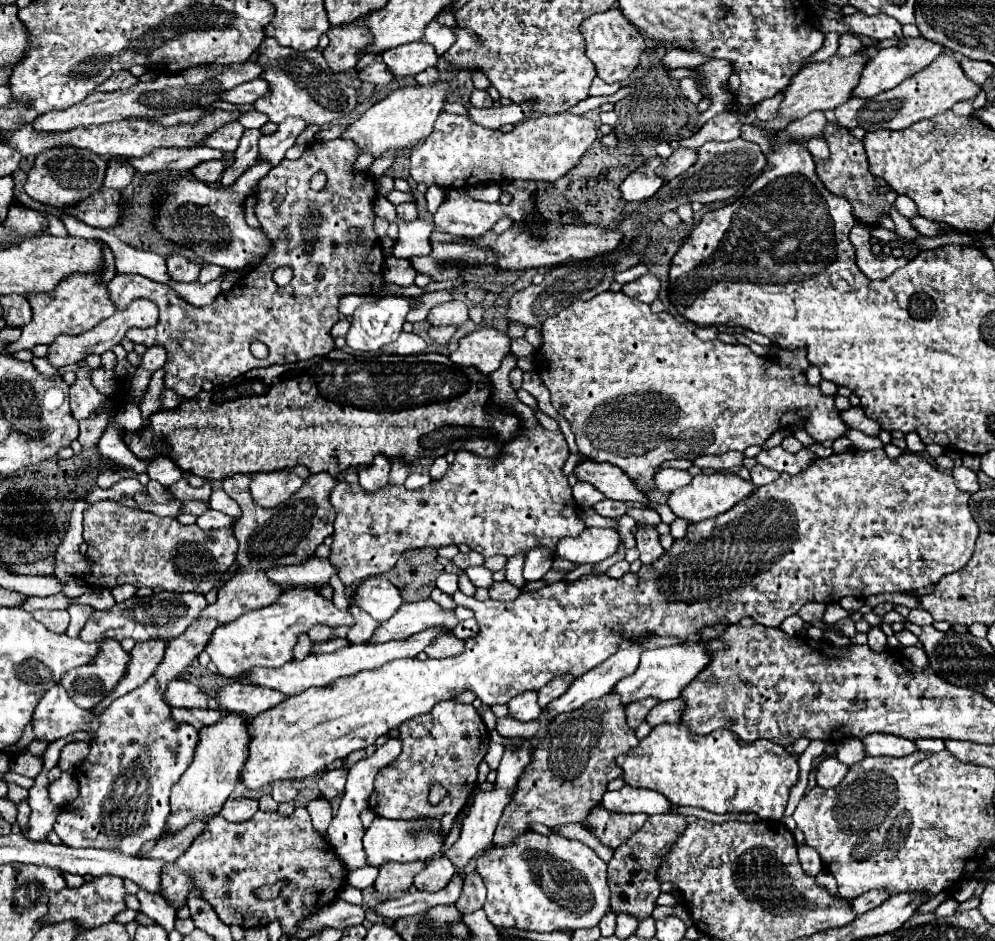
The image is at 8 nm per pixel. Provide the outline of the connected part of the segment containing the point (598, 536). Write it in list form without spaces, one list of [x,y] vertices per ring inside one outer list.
[[[586,528],[580,536],[562,538],[554,548],[554,558],[574,564],[598,564],[616,552],[620,536],[608,528]]]

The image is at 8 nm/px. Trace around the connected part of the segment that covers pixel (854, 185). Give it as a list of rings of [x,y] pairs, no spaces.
[[[830,122],[826,124],[826,142],[830,146],[830,158],[828,160],[818,160],[816,158],[816,174],[818,178],[824,182],[824,186],[834,192],[836,196],[844,196],[850,200],[852,204],[852,214],[856,216],[858,222],[866,224],[866,226],[876,226],[878,216],[882,214],[890,214],[890,202],[886,200],[886,196],[880,196],[876,192],[878,184],[874,180],[874,176],[868,170],[868,158],[864,152],[864,144],[860,140],[856,140],[854,136],[848,134],[846,128],[836,128]]]

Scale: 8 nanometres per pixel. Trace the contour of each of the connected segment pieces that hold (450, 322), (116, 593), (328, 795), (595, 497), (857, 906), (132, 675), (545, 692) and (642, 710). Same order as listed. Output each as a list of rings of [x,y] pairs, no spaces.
[[[450,300],[434,306],[428,314],[428,322],[434,326],[456,326],[460,328],[468,320],[468,306],[462,300]]]
[[[132,584],[116,586],[116,588],[112,588],[112,596],[116,598],[116,602],[124,602],[124,600],[136,596],[136,586],[132,586]]]
[[[336,768],[336,770],[328,770],[328,772],[320,778],[318,786],[320,786],[320,792],[324,794],[326,800],[332,800],[332,798],[336,798],[338,794],[344,792],[346,772],[348,772],[346,768]]]
[[[578,482],[574,488],[572,488],[572,496],[576,500],[578,506],[582,508],[588,508],[588,506],[594,506],[596,502],[600,502],[604,498],[604,494],[600,490],[596,490],[592,484],[588,482]]]
[[[876,890],[866,892],[866,894],[860,894],[860,896],[852,902],[852,910],[856,912],[856,916],[860,916],[860,914],[872,910],[874,906],[880,906],[886,898],[888,898],[888,896],[886,896],[884,892],[876,892]]]
[[[148,640],[148,642],[136,642],[136,646],[130,652],[130,662],[126,666],[126,674],[124,678],[112,688],[112,692],[96,706],[90,708],[92,714],[102,714],[116,698],[136,690],[138,686],[142,686],[152,672],[156,672],[158,664],[164,658],[164,650],[166,650],[166,642],[164,640]]]
[[[566,676],[566,678],[556,678],[552,682],[548,682],[544,688],[538,690],[538,704],[544,708],[548,702],[552,702],[554,698],[562,696],[566,692],[566,688],[570,686],[572,682],[572,676]]]
[[[644,698],[644,700],[638,700],[638,702],[632,702],[626,706],[626,720],[628,720],[628,726],[634,730],[640,722],[644,722],[646,714],[658,704],[656,698]]]

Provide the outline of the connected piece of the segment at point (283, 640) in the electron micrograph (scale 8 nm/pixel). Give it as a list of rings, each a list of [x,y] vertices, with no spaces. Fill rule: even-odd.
[[[294,588],[280,594],[278,602],[270,604],[268,608],[252,610],[234,620],[232,624],[218,626],[206,646],[212,662],[218,666],[218,672],[226,678],[238,678],[246,670],[254,666],[268,666],[278,668],[294,658],[292,650],[296,646],[298,634],[308,632],[316,622],[324,622],[328,626],[352,626],[352,616],[348,610],[336,610],[332,600],[316,594],[314,590]]]

